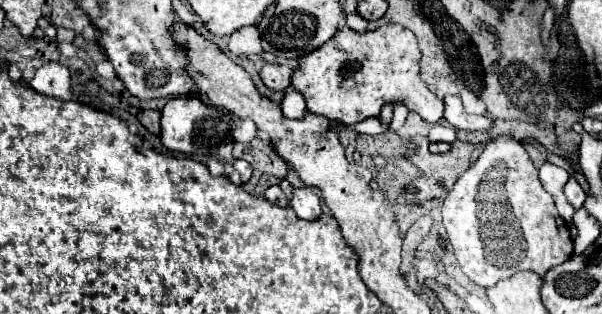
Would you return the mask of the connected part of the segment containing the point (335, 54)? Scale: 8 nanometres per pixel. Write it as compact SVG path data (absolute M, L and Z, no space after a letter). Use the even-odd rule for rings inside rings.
M384 25L368 33L354 33L344 27L326 45L300 57L300 67L292 75L292 87L304 95L308 111L344 125L376 117L386 101L404 101L424 121L438 123L444 115L444 101L418 77L418 59L416 37L402 25Z

